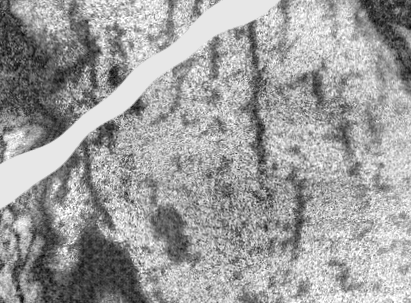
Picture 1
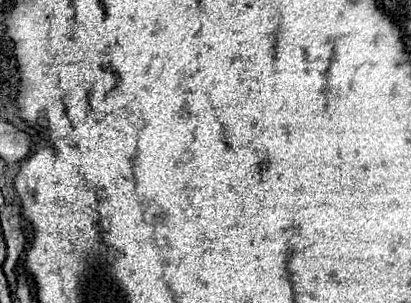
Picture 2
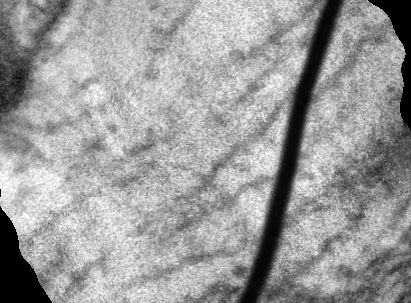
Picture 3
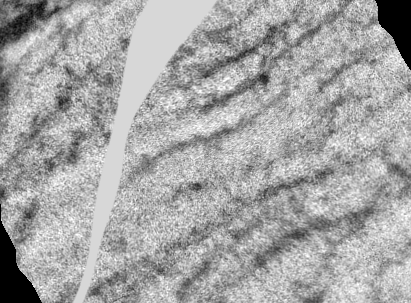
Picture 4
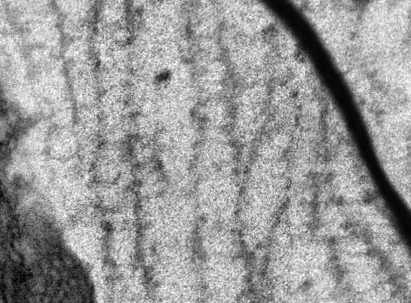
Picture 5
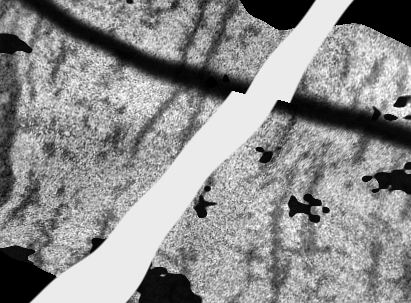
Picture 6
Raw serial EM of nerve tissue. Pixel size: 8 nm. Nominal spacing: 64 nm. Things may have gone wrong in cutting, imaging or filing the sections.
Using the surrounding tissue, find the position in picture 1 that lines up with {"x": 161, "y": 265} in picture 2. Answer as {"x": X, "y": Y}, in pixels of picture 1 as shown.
{"x": 171, "y": 277}

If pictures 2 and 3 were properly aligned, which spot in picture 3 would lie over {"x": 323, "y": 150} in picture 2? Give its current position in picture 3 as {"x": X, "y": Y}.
{"x": 172, "y": 64}

